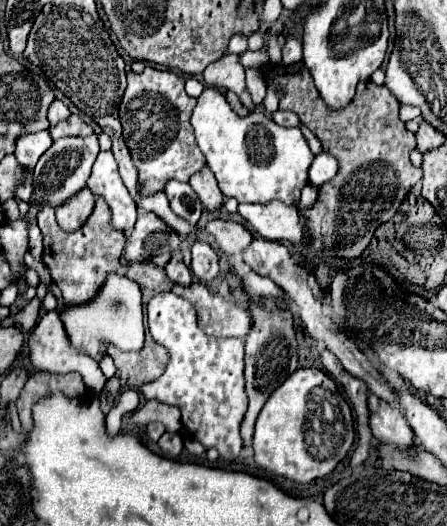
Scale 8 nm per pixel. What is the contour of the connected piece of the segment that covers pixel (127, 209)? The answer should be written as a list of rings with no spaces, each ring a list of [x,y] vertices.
[[[112,152],[98,154],[86,186],[92,190],[96,198],[102,196],[106,204],[110,206],[114,230],[130,232],[134,228],[137,220],[137,207],[126,190],[122,178],[118,176],[116,158],[112,156]]]

